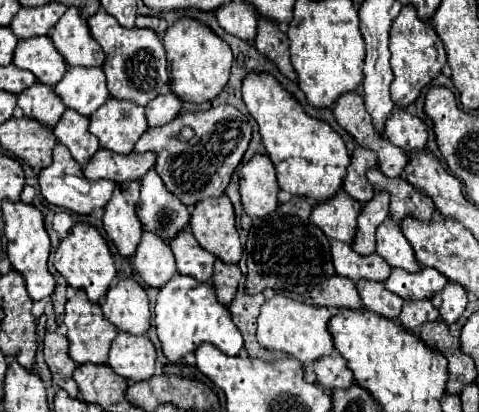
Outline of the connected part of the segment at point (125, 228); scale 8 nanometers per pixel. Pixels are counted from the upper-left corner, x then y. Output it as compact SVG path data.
M118 184L104 212L104 228L122 256L132 256L142 236L142 224L138 224L136 204L138 204L140 184Z

